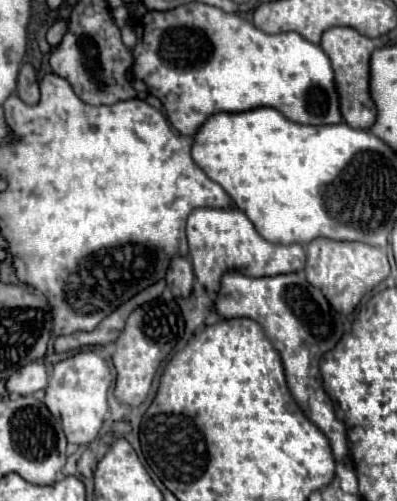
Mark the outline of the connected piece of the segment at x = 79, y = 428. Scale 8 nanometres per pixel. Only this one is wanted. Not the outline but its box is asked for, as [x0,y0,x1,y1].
[44,350,112,444]

